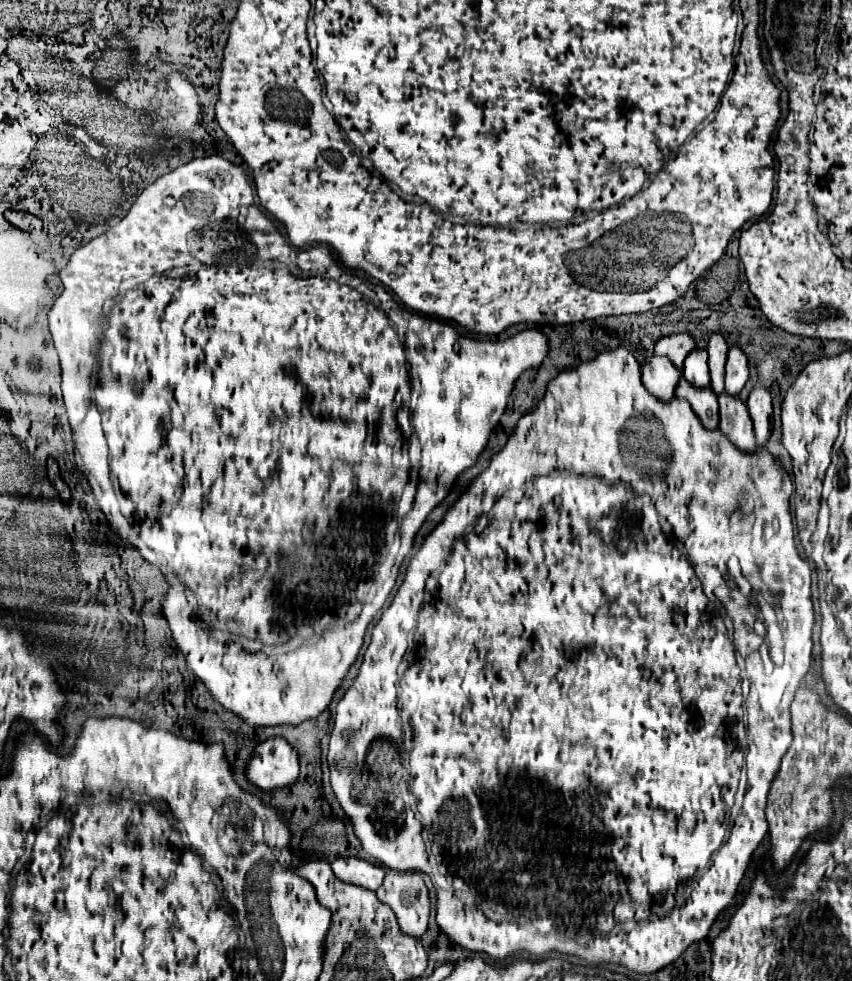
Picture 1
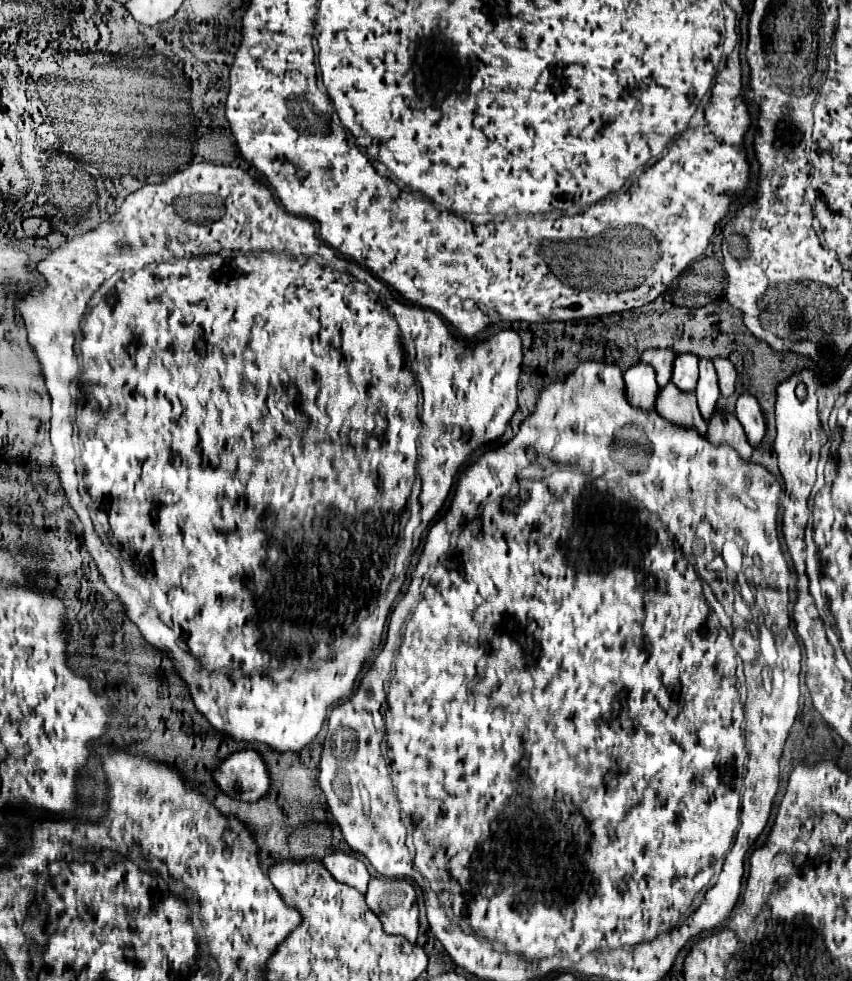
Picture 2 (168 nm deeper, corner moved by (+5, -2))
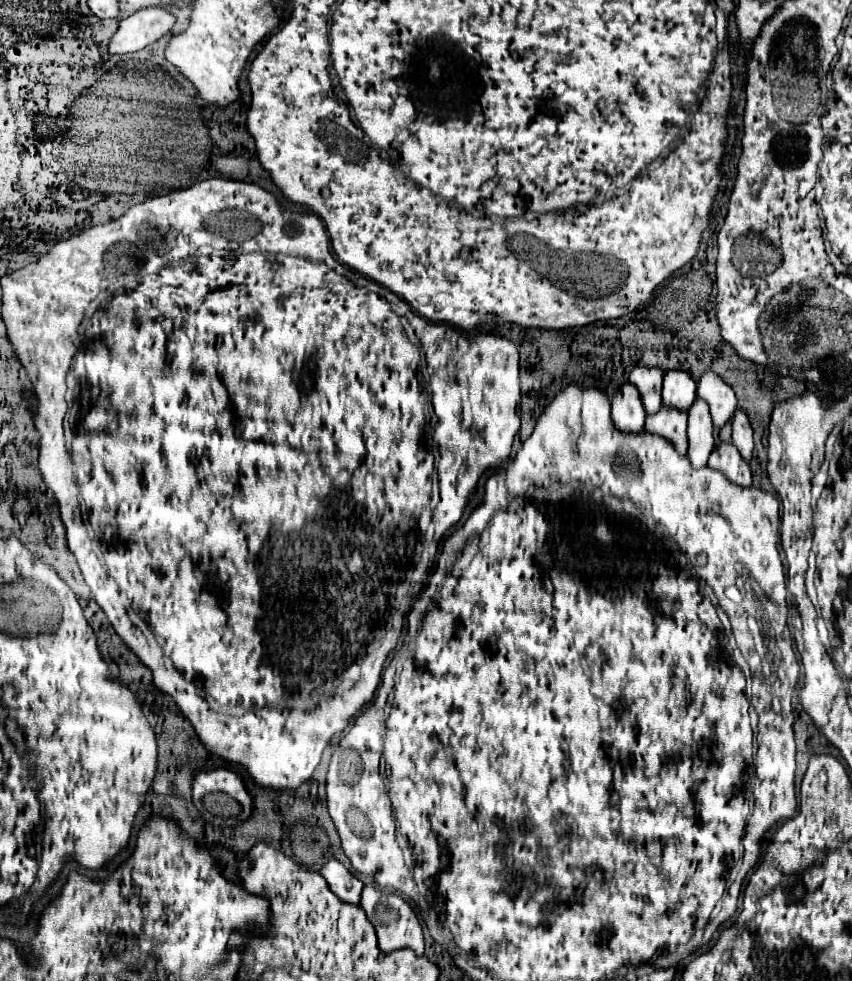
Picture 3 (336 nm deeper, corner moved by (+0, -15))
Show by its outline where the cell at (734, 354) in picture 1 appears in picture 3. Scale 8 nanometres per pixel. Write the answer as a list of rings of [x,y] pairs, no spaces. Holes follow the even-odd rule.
[[[705,371],[697,383],[697,397],[705,399],[711,409],[713,425],[721,427],[725,425],[735,409],[737,409],[737,397],[729,383],[725,383],[717,373]]]

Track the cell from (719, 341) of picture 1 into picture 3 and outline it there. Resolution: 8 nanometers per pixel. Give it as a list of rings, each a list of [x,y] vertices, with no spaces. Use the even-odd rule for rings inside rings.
[[[697,399],[689,409],[689,451],[687,457],[691,459],[691,465],[695,469],[705,467],[709,453],[715,449],[713,439],[713,421],[709,419],[709,407]]]

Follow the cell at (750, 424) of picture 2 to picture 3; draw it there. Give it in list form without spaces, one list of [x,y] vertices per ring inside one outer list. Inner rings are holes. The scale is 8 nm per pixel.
[[[739,409],[735,413],[735,417],[733,417],[733,443],[741,451],[741,455],[747,461],[751,461],[753,449],[755,449],[753,427],[751,427],[751,421],[749,421],[749,417],[747,417],[747,413],[743,409]]]

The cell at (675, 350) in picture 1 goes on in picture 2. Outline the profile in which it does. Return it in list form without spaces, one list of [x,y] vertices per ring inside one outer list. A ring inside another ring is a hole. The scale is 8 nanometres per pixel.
[[[646,350],[642,356],[640,356],[640,362],[644,364],[650,364],[656,372],[656,382],[658,382],[658,388],[664,388],[668,382],[670,382],[670,376],[672,376],[672,362],[674,362],[676,354],[672,350]]]

